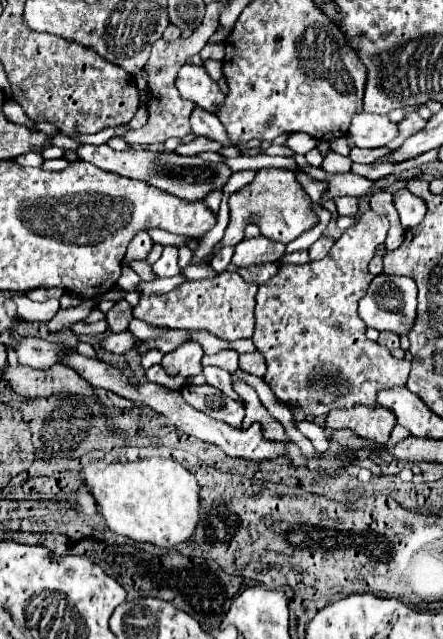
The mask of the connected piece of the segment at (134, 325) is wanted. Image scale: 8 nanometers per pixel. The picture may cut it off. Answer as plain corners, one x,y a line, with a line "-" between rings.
135,318
130,322
128,330
130,330
138,340
156,338
162,334
172,331
168,330
168,328
152,326

